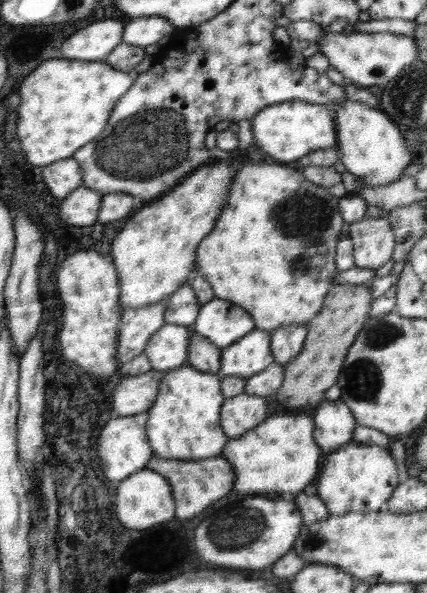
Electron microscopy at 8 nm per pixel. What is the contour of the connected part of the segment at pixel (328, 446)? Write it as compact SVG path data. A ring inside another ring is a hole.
M340 399L322 403L313 411L313 438L325 455L353 440L358 425L353 415Z

